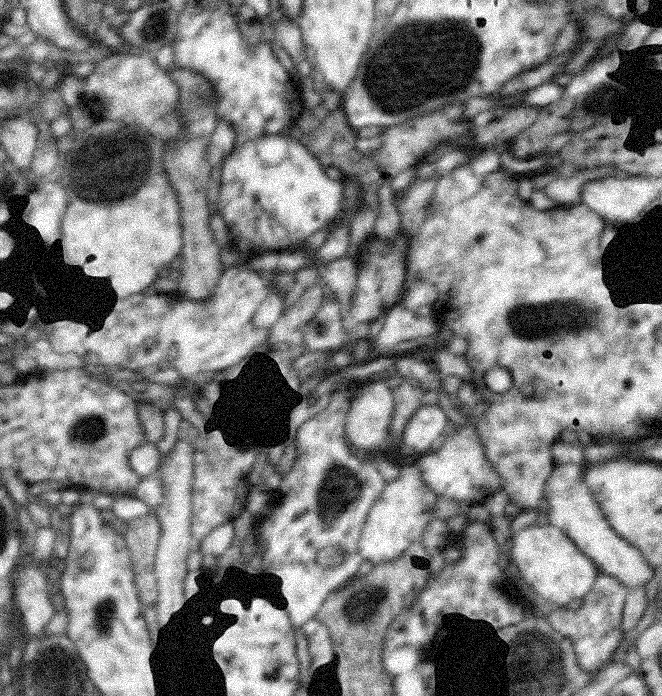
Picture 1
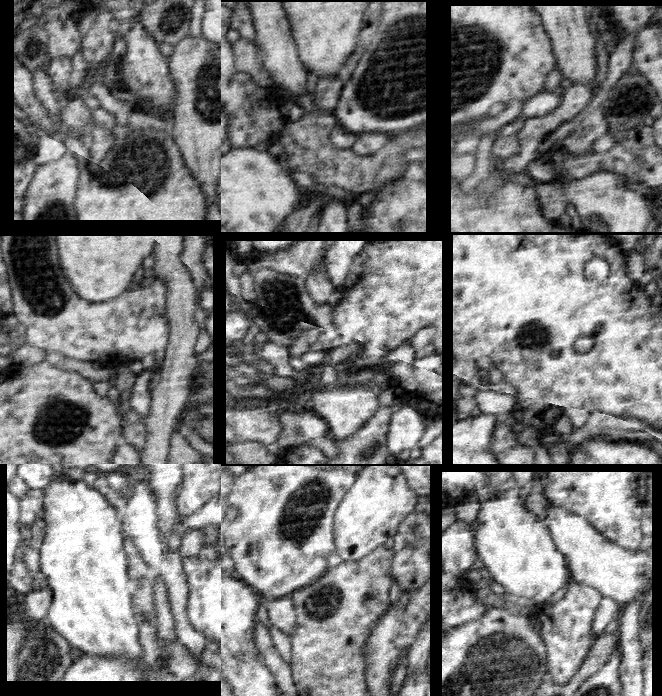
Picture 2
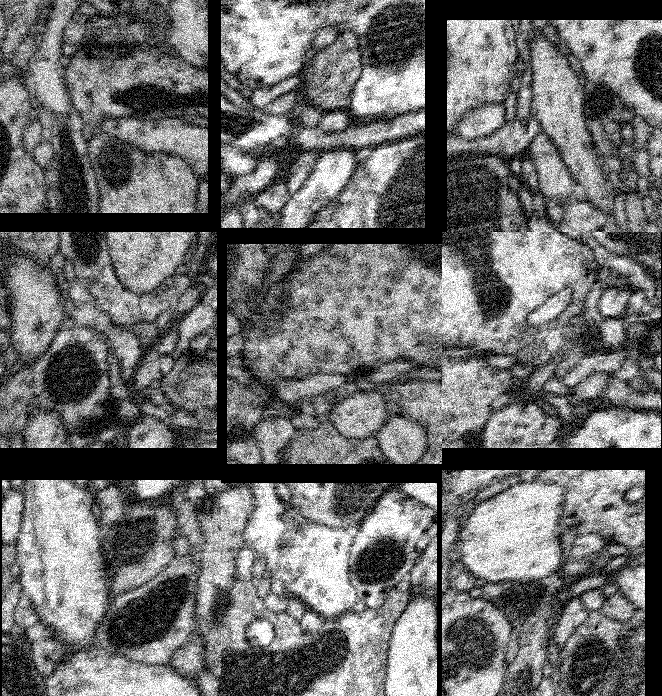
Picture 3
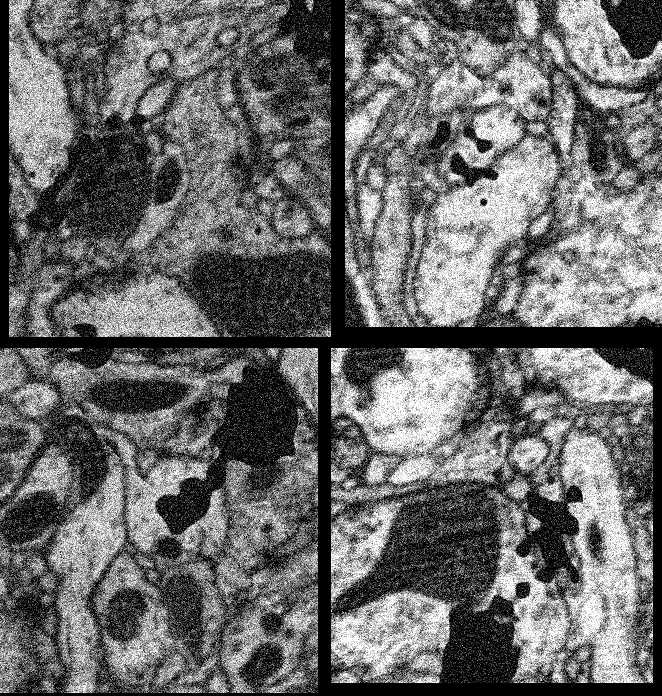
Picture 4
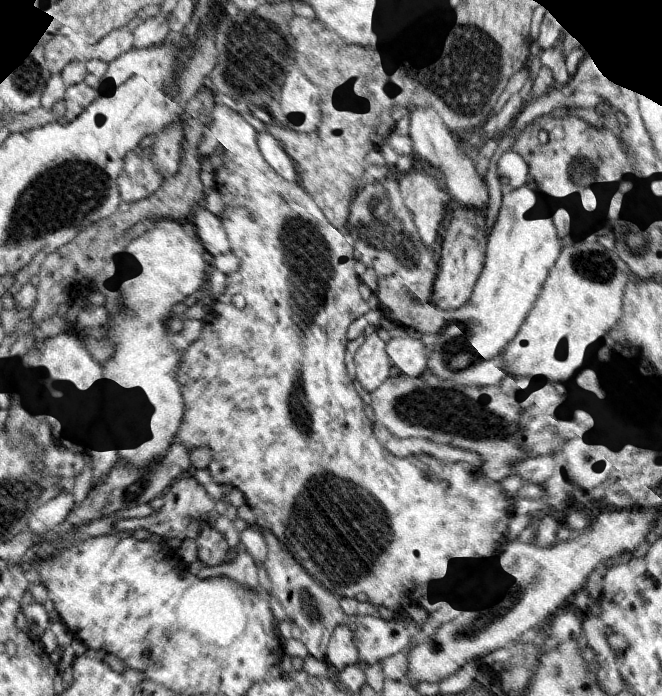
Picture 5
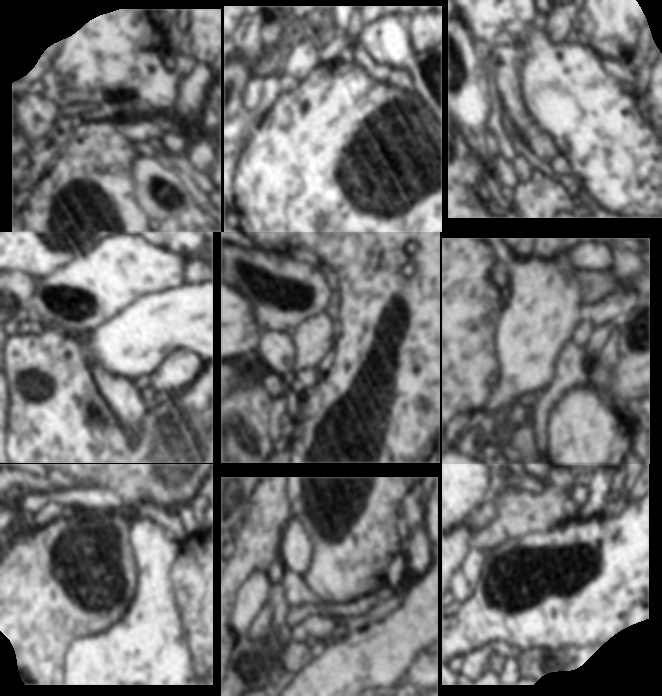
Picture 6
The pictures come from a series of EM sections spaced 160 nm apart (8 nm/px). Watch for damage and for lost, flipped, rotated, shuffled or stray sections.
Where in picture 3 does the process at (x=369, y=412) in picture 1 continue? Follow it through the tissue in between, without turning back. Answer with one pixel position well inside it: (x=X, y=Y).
(x=359, y=417)

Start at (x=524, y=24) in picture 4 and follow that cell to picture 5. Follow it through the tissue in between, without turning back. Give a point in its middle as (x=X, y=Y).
(x=43, y=517)

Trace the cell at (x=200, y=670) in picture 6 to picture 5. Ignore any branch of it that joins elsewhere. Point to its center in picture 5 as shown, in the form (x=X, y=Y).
(x=468, y=59)

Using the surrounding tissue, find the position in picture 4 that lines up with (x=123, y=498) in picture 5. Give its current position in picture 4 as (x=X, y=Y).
(x=583, y=112)

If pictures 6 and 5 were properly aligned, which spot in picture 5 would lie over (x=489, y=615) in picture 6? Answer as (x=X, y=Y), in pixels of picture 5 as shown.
(x=85, y=153)

